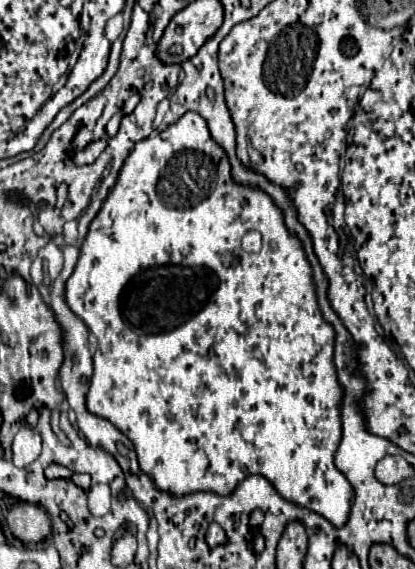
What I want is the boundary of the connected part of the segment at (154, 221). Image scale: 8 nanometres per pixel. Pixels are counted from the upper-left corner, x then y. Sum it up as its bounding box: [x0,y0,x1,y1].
[65,113,353,527]

